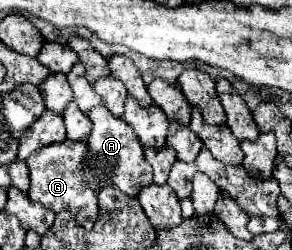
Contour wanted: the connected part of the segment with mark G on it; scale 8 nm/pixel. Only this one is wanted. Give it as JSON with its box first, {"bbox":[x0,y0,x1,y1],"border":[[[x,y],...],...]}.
{"bbox":[25,139,99,231],"border":[[[65,139],[61,143],[51,143],[49,147],[35,151],[25,163],[29,165],[31,171],[31,187],[27,191],[29,199],[33,203],[43,203],[47,209],[55,213],[69,211],[75,217],[75,221],[89,231],[93,229],[93,223],[99,215],[99,205],[97,205],[97,193],[93,193],[93,189],[85,183],[83,161],[87,149],[89,149],[87,141]]]}

